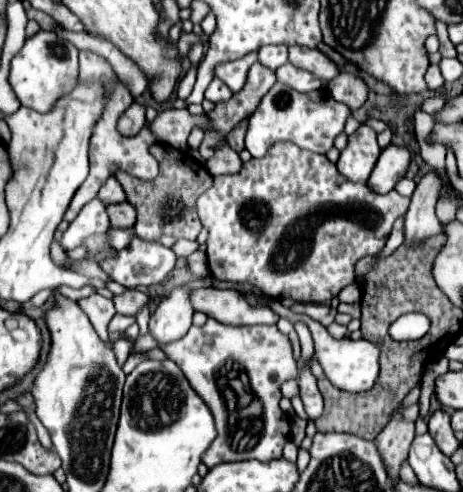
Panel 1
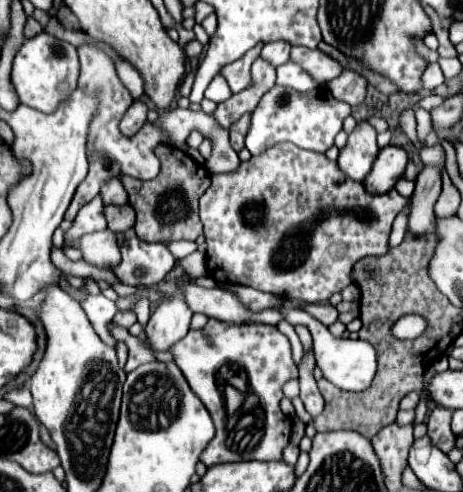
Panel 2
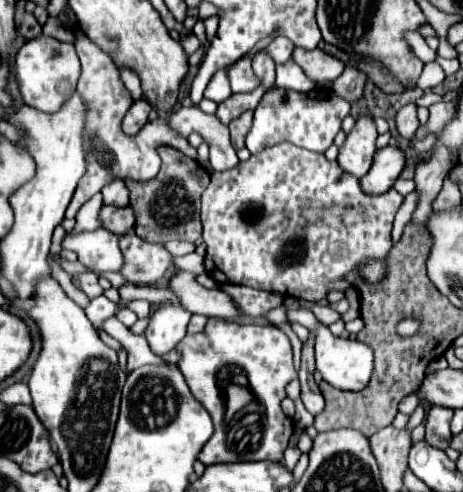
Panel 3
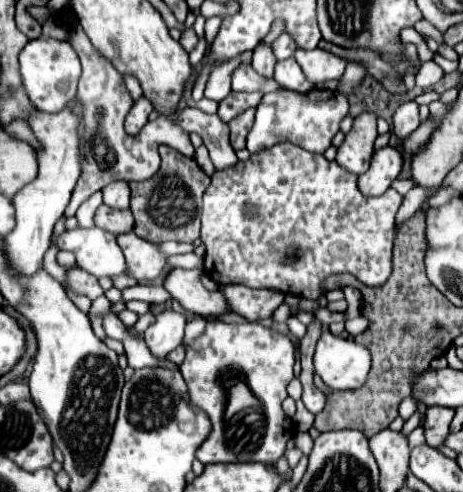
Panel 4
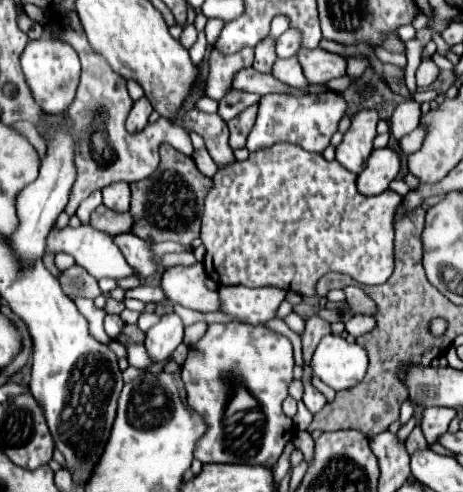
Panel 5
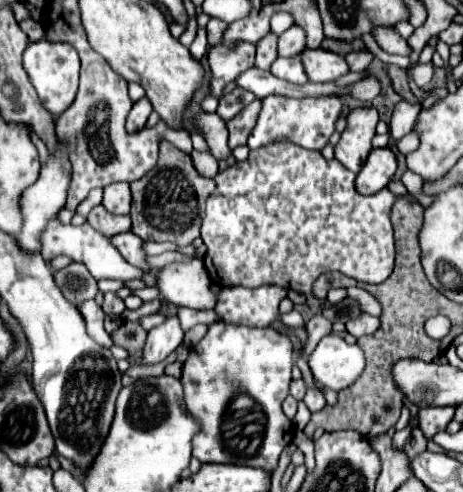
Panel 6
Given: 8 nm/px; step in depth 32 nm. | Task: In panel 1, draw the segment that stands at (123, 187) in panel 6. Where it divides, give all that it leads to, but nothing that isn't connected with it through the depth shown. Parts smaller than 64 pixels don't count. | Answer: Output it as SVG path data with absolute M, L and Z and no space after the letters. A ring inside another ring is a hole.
M110 176L98 190L98 196L96 196L102 204L118 204L118 202L124 202L126 196L124 196L124 190L120 188L118 180L114 176Z

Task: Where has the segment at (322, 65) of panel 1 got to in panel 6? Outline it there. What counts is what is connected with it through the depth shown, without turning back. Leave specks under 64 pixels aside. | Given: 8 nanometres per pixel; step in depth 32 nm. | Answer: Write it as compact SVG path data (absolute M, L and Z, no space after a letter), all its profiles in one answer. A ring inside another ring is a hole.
M302 50L300 54L304 72L310 82L332 82L348 72L348 64L344 56L328 52L328 50Z

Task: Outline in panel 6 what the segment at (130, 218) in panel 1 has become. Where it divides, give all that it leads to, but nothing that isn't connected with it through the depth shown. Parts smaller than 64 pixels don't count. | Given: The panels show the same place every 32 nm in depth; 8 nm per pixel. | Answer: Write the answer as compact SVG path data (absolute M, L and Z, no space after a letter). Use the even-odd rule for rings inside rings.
M96 206L90 214L88 214L88 224L96 230L100 230L104 236L112 238L120 232L128 232L132 226L130 216L120 216L120 214L112 214L108 212L104 206Z

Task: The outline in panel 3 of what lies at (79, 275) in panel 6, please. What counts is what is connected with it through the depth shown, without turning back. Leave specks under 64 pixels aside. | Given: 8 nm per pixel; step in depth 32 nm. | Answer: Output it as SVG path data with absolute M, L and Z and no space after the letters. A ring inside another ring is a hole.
M82 274L82 276L74 276L78 280L78 288L82 292L86 292L90 298L94 296L100 296L102 294L102 288L98 284L98 278L94 274Z

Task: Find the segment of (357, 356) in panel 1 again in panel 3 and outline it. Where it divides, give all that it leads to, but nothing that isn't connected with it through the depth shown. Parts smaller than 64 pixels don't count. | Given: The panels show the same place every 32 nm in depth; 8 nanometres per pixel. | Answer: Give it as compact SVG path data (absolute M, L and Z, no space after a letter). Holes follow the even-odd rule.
M288 308L288 322L298 322L308 326L308 330L314 332L314 348L316 348L316 370L322 374L322 378L326 382L330 382L334 388L338 390L350 390L350 392L358 392L362 388L368 386L372 372L374 372L374 350L358 340L350 340L350 338L336 338L332 336L332 332L328 330L328 326L320 324L310 310L306 308Z

